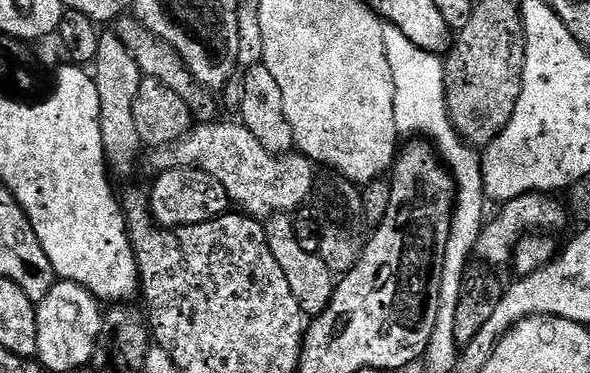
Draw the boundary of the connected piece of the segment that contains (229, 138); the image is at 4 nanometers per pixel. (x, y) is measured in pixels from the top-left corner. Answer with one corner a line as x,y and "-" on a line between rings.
211,120
198,124
180,141
171,146
160,146
153,151
150,166
154,172
168,170
197,170
224,188
227,199
234,202
241,213
261,220
269,214
282,216
285,210
294,210
310,194
314,186
315,163
305,154
289,156
271,154
265,150
246,126
234,122

